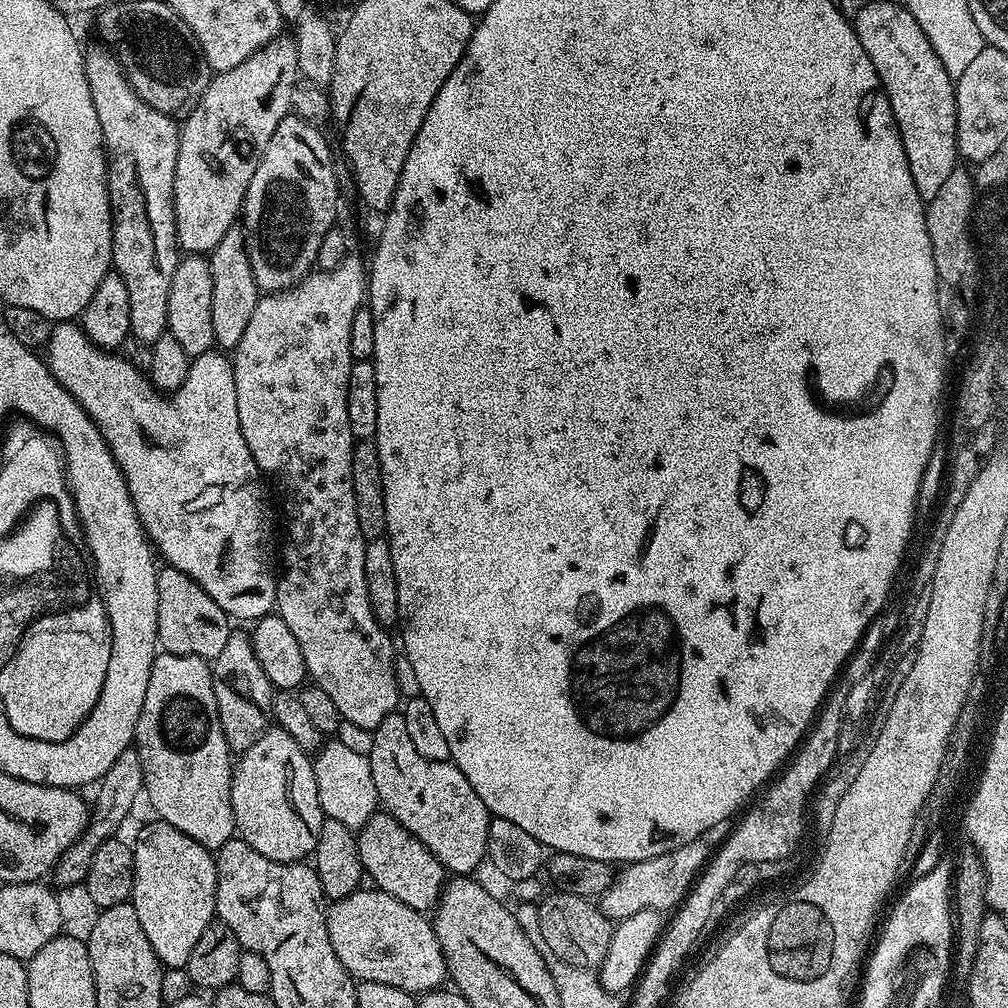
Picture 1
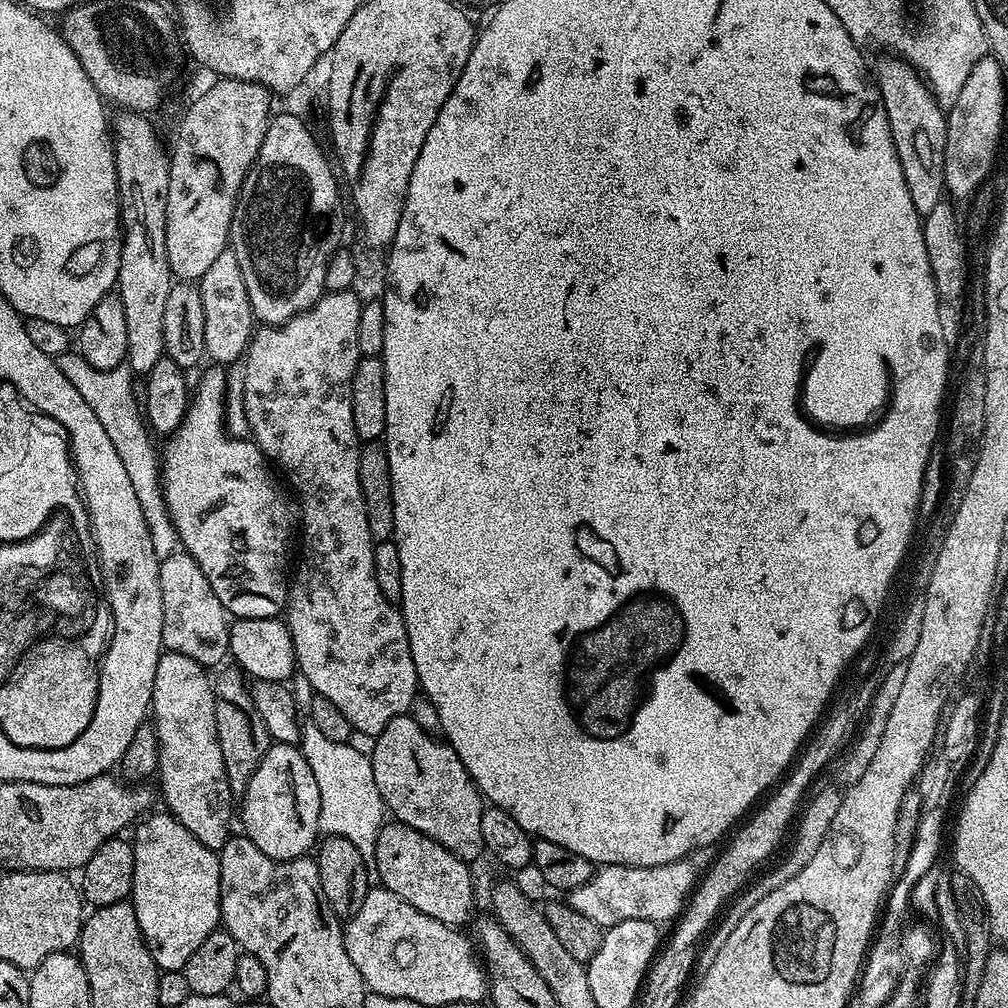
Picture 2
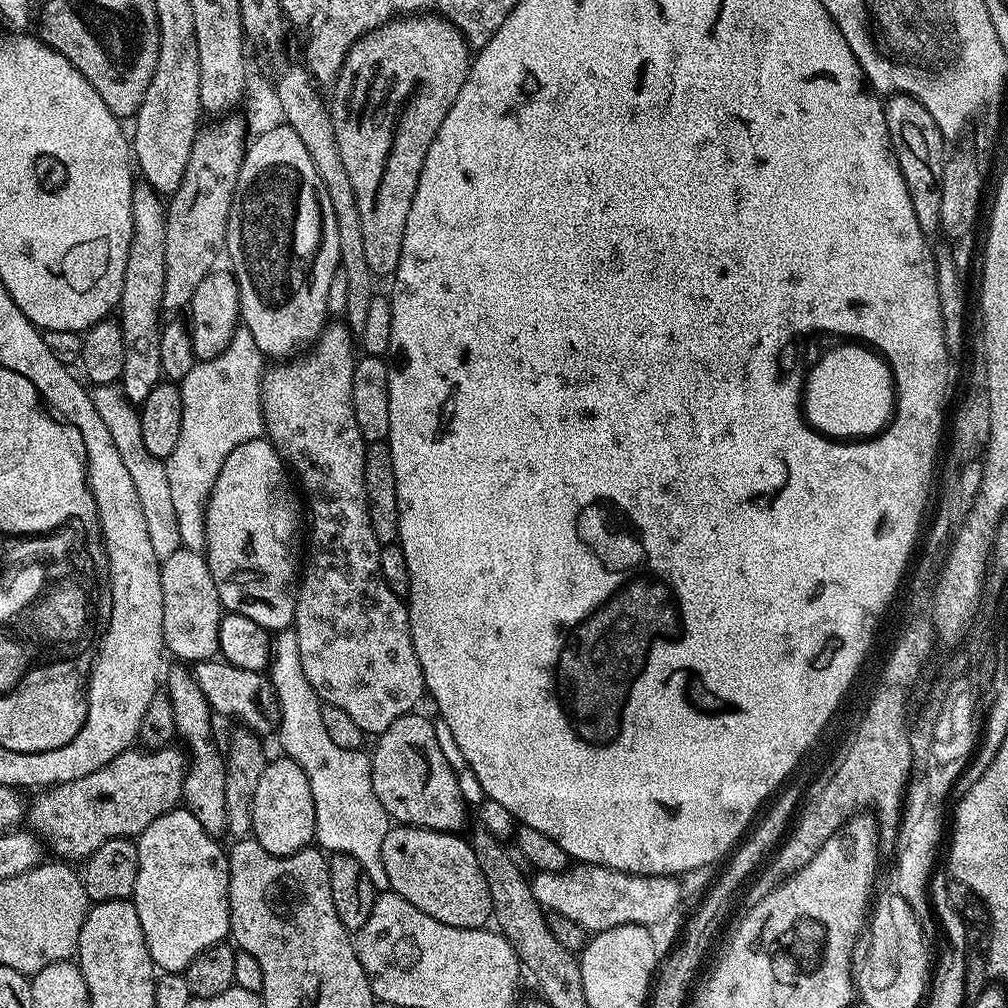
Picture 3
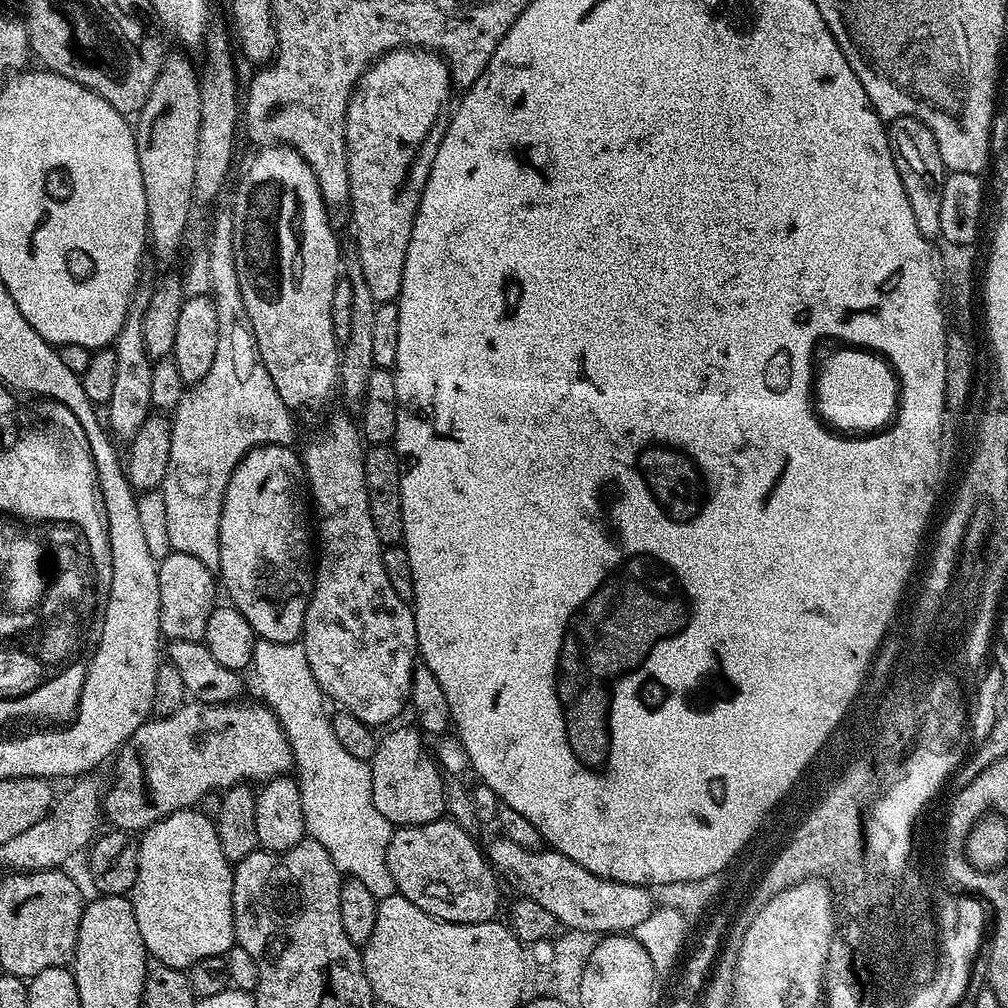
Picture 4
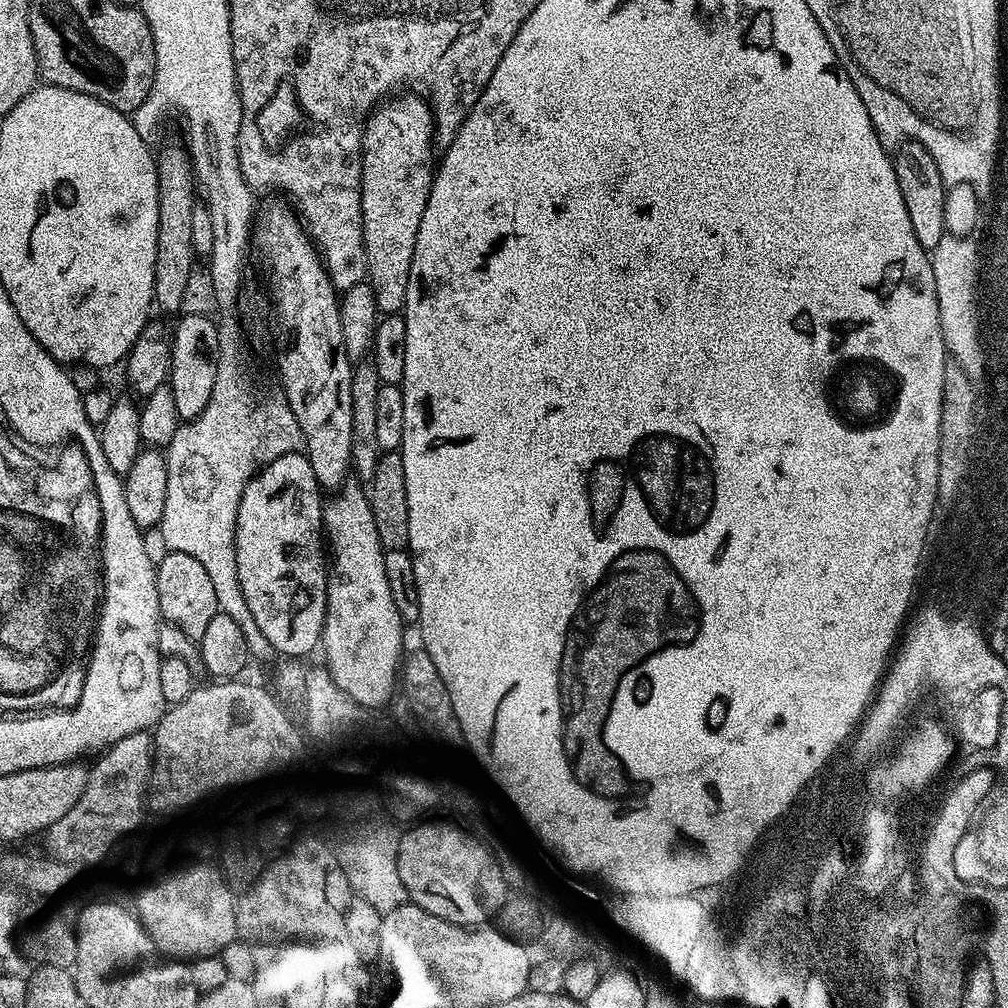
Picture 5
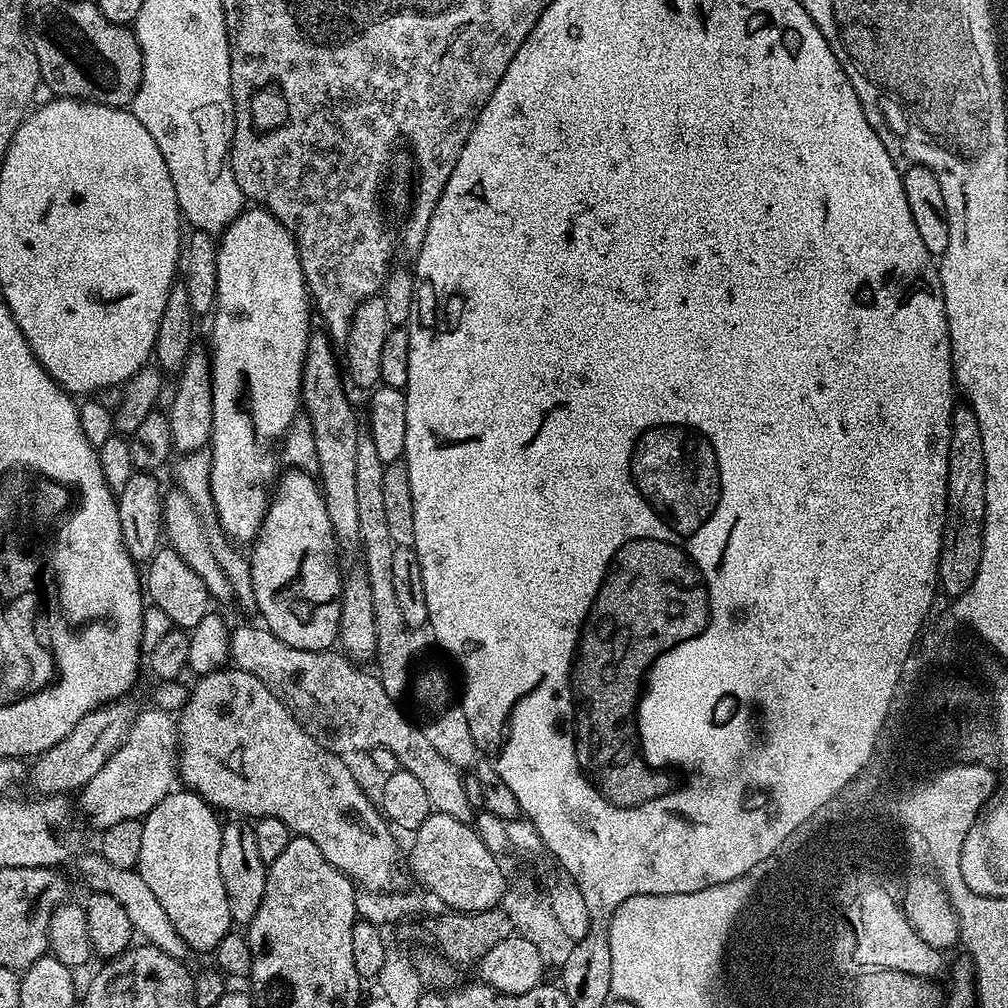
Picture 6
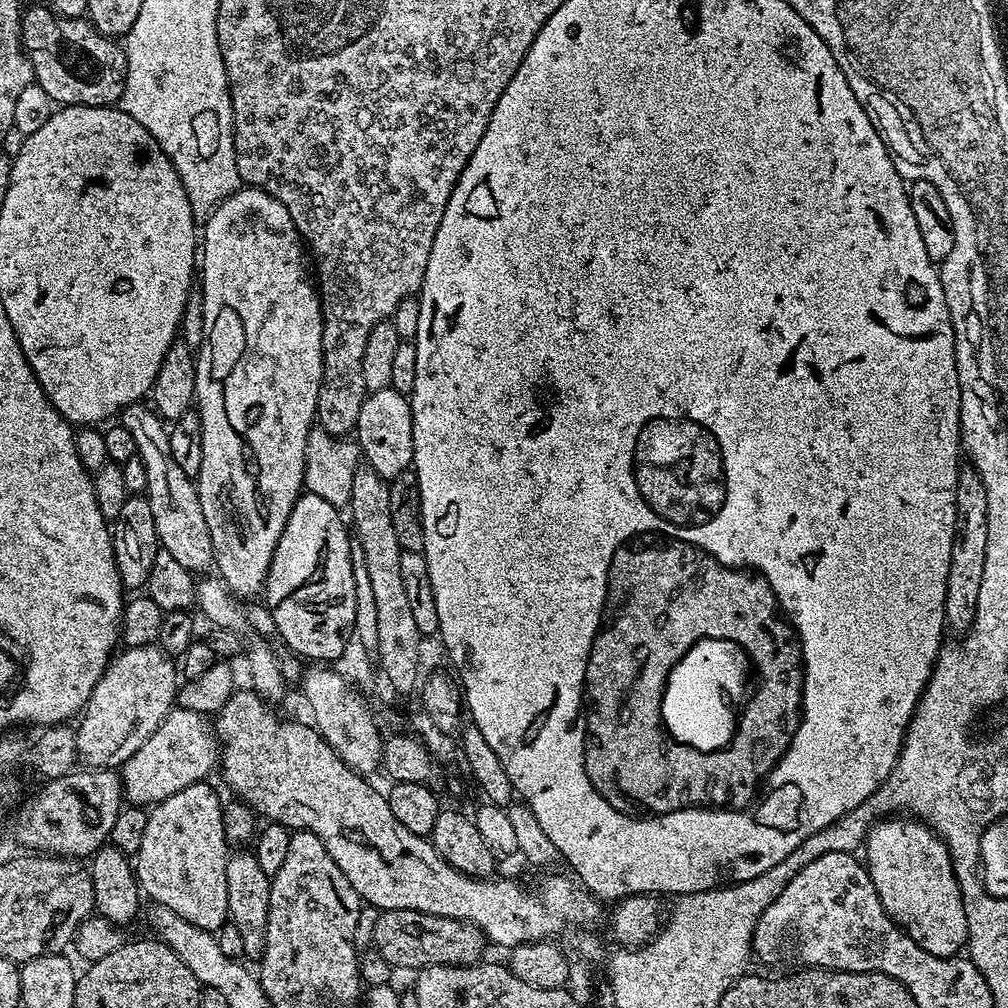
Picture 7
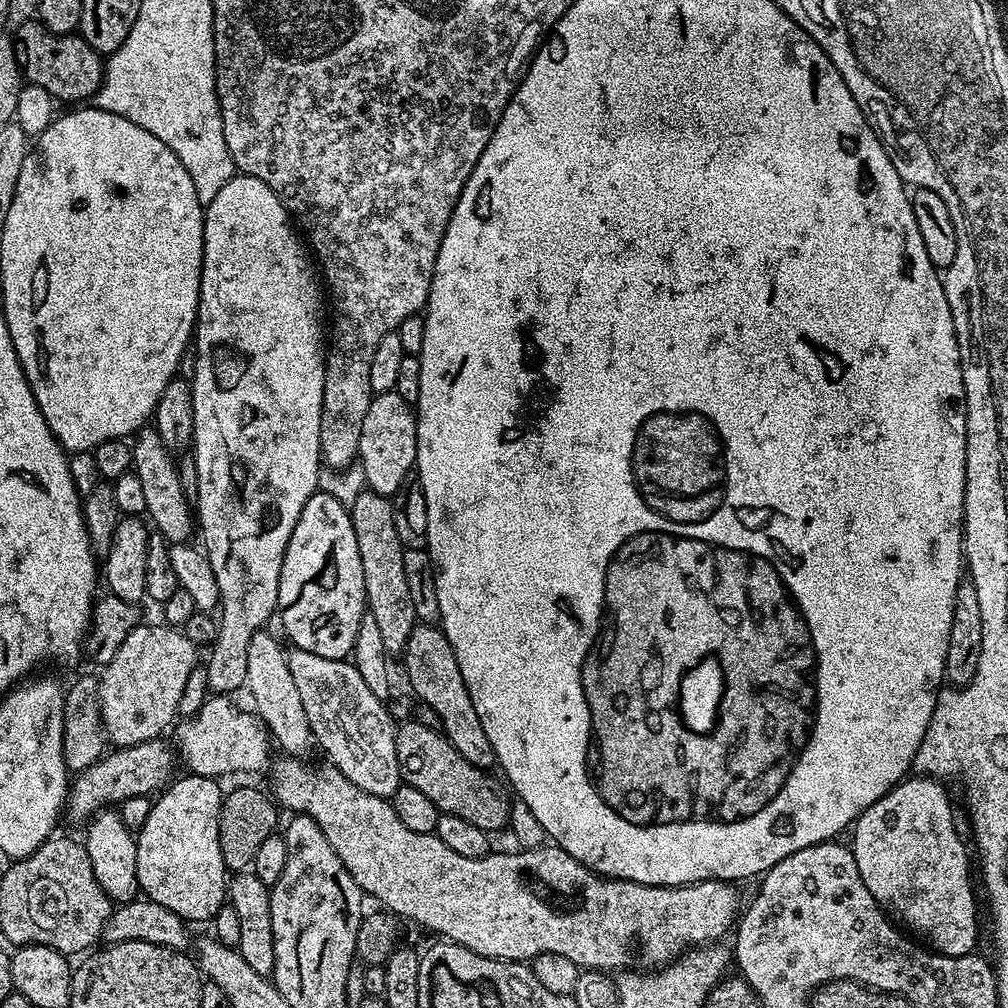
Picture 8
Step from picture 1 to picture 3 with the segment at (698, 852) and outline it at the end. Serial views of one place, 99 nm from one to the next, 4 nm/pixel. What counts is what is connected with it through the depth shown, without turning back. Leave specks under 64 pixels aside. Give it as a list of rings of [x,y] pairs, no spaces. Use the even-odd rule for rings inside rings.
[[[573,863],[563,872],[539,872],[531,877],[532,893],[540,907],[578,922],[585,933],[605,932],[614,926],[647,924],[657,926],[676,912],[680,904],[680,883],[675,876],[639,876],[619,872],[601,864]]]

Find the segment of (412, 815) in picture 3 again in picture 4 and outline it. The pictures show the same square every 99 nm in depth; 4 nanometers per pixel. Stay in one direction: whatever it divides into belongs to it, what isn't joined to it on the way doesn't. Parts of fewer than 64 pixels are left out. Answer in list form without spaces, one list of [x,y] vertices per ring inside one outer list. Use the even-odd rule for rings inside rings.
[[[415,727],[395,728],[379,737],[370,761],[374,806],[393,826],[429,824],[441,819],[445,815],[444,776],[424,745],[425,737]]]

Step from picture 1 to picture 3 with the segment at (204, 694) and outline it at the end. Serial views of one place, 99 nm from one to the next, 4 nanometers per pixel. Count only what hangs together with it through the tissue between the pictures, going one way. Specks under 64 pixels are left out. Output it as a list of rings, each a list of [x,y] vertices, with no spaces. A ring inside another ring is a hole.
[[[184,666],[176,667],[180,668],[172,668],[169,672],[167,669],[166,684],[168,680],[168,685],[166,688],[174,706],[177,737],[181,741],[184,739],[183,747],[190,757],[184,773],[182,804],[183,807],[191,810],[194,818],[198,818],[198,822],[202,822],[202,826],[211,836],[220,838],[228,830],[226,826],[226,760],[221,749],[219,752],[215,742],[212,741],[214,713],[206,702],[202,690],[198,690],[198,682],[194,682],[191,671]]]

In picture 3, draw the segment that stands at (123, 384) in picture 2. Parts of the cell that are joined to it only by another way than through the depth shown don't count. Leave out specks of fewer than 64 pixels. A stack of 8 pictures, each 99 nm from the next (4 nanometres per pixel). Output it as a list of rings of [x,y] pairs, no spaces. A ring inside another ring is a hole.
[[[95,385],[90,390],[90,394],[94,410],[101,415],[102,422],[105,423],[106,430],[109,431],[110,438],[113,439],[118,454],[121,455],[121,461],[124,463],[125,469],[129,471],[130,478],[133,479],[142,514],[145,515],[146,528],[149,531],[150,546],[153,547],[154,556],[163,562],[182,546],[178,520],[175,517],[174,501],[170,495],[170,482],[167,481],[164,463],[156,460],[146,450],[146,446],[142,446],[139,411],[129,403],[119,385]]]

